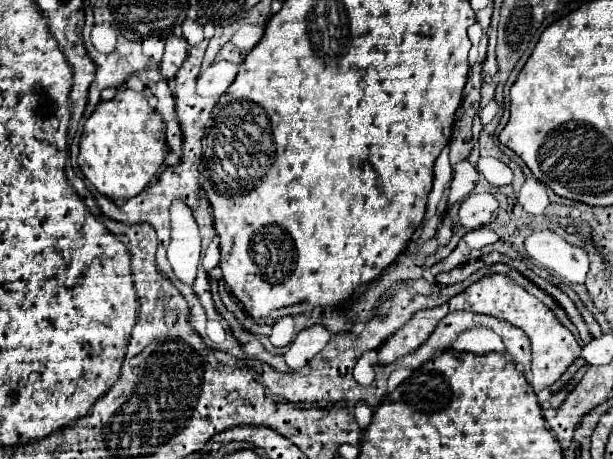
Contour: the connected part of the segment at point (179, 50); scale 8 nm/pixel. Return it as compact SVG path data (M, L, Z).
M178 36L166 38L166 50L164 50L164 58L162 58L162 64L160 64L160 72L166 80L176 76L186 54L188 54L188 44L186 44L184 38L178 38Z

